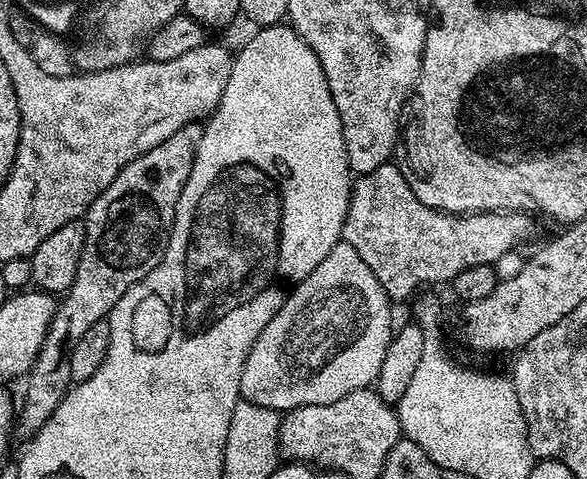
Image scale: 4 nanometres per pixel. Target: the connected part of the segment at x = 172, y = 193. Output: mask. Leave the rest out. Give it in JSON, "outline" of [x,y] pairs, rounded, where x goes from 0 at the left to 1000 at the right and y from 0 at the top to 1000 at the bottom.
{"outline":[[[342,255],[313,261],[286,294],[273,294],[252,319],[232,328],[194,372],[191,386],[164,411],[147,443],[147,493],[143,528],[136,528],[136,562],[129,562],[129,587],[104,618],[92,643],[75,720],[48,785],[51,802],[44,827],[34,833],[34,856],[27,866],[27,908],[37,921],[56,916],[58,906],[80,883],[123,806],[123,762],[119,739],[164,670],[181,666],[187,647],[279,537],[296,468],[300,428],[307,403],[327,361],[334,311],[344,292]]]}

